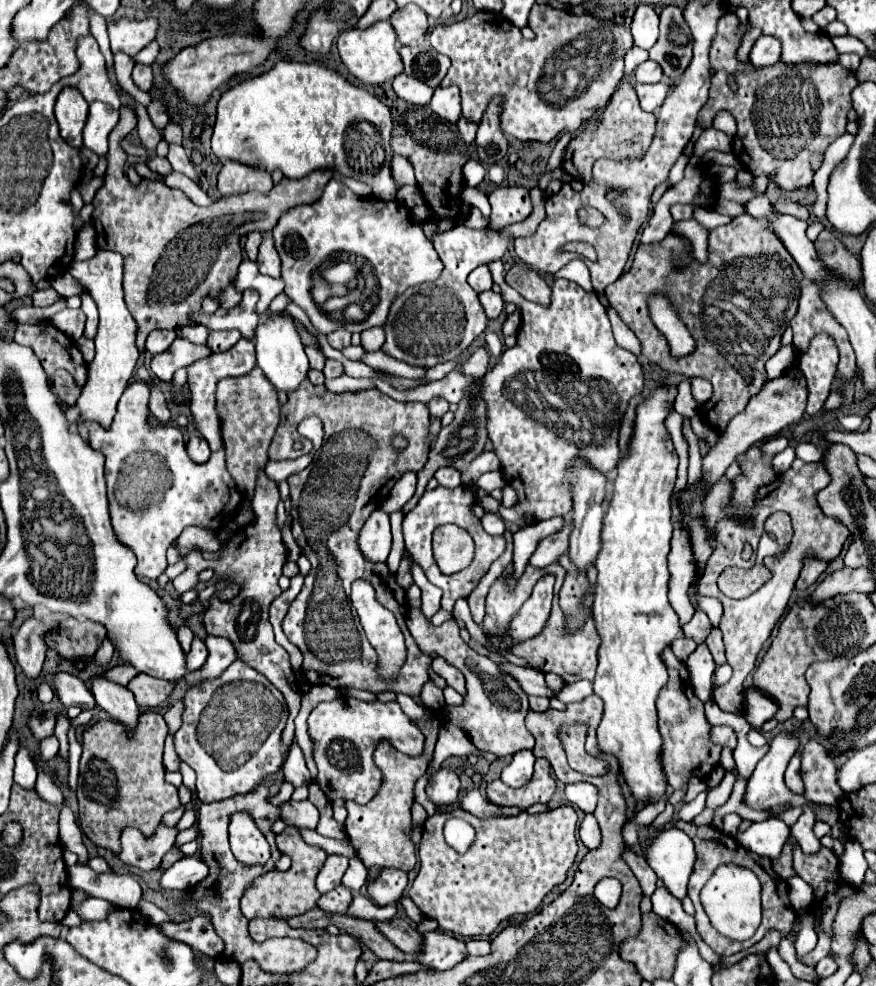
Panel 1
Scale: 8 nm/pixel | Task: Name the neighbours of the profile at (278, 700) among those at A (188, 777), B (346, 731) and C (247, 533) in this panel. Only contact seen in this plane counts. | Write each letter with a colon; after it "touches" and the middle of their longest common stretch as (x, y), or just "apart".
A: touches (193, 771)
B: apart
C: touches (278, 690)

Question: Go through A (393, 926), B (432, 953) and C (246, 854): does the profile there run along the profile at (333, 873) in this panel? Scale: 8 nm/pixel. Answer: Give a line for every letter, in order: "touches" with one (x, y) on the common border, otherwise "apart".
A: apart
B: apart
C: apart

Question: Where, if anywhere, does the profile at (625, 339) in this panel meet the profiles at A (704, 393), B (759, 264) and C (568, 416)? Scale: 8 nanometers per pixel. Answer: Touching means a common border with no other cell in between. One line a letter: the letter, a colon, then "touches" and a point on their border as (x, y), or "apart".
A: apart
B: touches (628, 326)
C: touches (614, 337)

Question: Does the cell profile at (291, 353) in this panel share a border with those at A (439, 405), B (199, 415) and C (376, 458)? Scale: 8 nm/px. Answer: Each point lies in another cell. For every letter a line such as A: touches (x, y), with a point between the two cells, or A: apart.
A: apart
B: touches (255, 353)
C: touches (297, 387)

